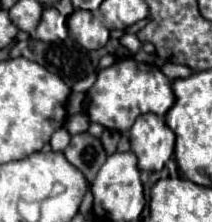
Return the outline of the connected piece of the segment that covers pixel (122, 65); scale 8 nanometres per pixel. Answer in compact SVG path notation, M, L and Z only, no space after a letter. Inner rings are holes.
M124 58L116 60L110 68L98 72L94 86L88 90L86 114L90 122L102 124L104 128L128 132L140 114L152 112L164 116L172 108L172 104L174 92L170 88L170 80L160 72L158 66L136 62L134 58Z

